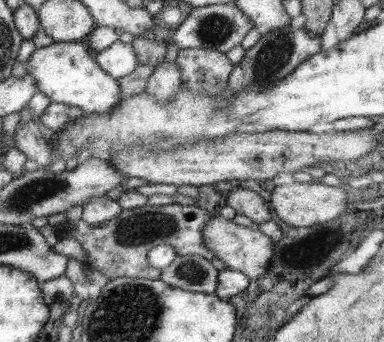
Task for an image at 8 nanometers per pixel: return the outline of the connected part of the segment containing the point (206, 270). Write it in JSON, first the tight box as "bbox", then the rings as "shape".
{"bbox":[161,255,217,294],"shape":[[[202,255],[176,256],[169,267],[161,270],[161,279],[171,287],[205,294],[215,293],[217,269]]]}

